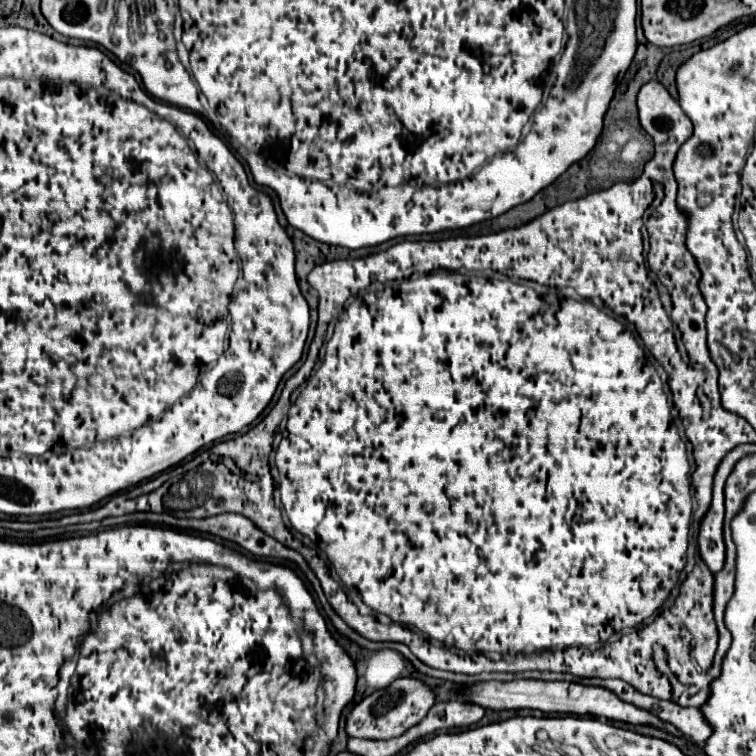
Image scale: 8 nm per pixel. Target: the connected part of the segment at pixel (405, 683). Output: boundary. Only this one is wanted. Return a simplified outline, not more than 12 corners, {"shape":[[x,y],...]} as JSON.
{"shape":[[398,678],[354,706],[348,736],[396,738],[430,712],[436,694]]}

